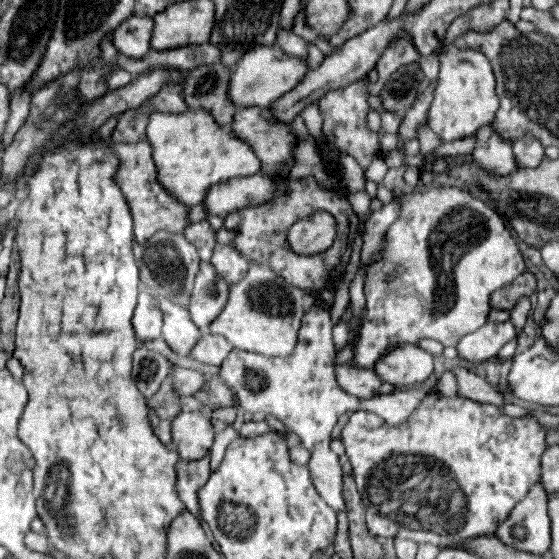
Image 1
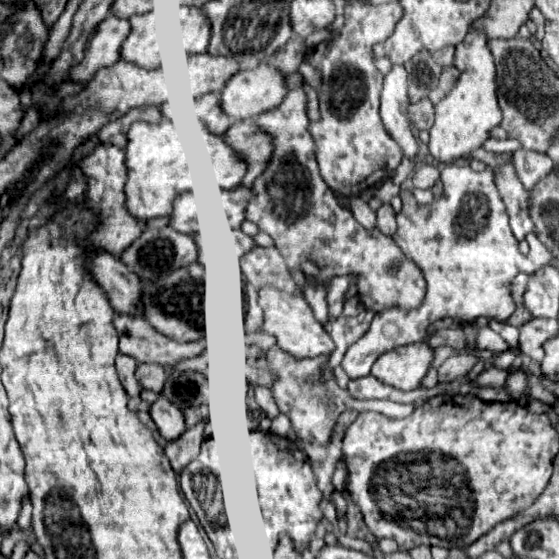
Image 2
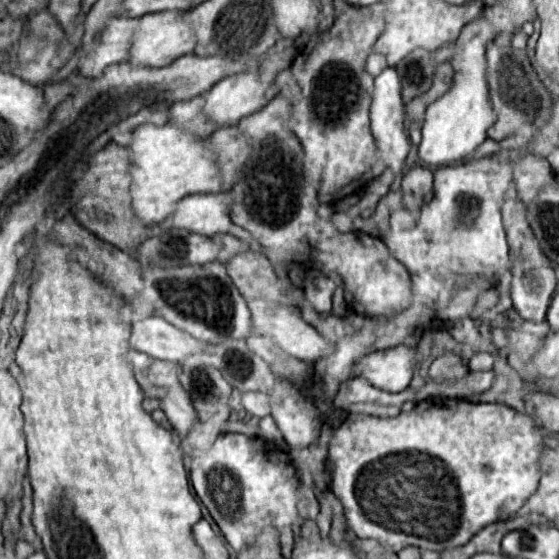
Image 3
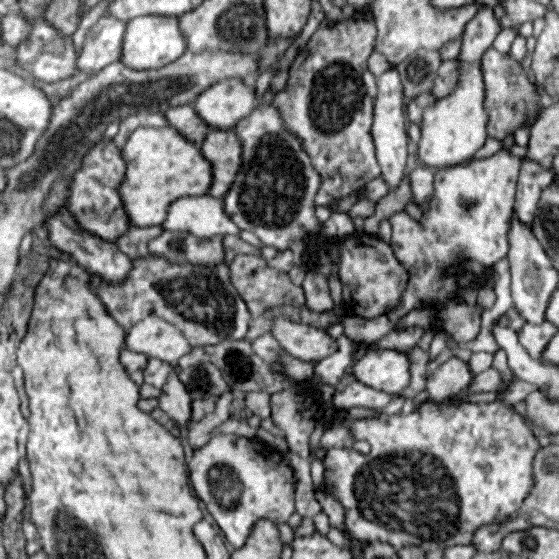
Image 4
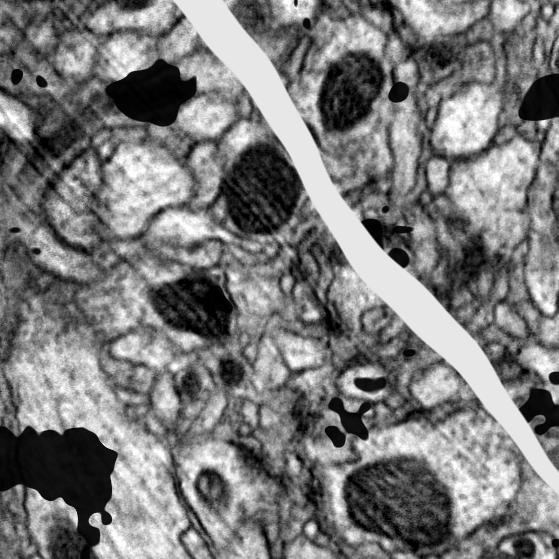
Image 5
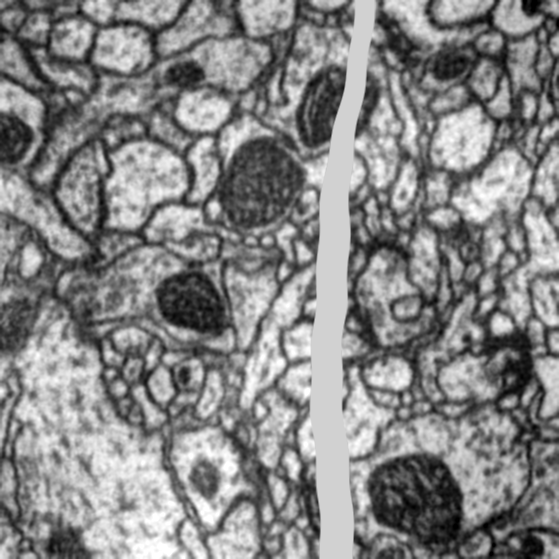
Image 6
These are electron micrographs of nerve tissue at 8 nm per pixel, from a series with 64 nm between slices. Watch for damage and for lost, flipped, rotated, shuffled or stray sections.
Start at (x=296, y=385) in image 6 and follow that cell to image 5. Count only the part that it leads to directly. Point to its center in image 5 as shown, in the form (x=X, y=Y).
(x=309, y=384)

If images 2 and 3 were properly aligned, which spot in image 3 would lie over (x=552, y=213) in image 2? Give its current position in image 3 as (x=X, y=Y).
(x=546, y=214)

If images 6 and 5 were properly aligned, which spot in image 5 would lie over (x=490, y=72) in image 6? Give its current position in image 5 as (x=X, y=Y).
(x=488, y=56)

